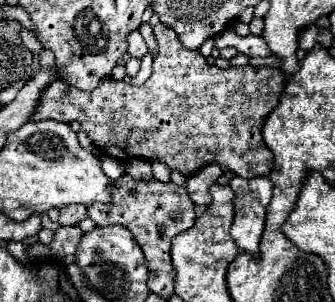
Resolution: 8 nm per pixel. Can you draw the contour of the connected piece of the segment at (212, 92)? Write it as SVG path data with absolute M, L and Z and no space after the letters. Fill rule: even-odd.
M155 25L157 55L153 73L145 85L125 85L105 77L93 91L73 89L69 83L55 79L45 93L31 121L57 119L63 123L79 121L89 139L111 157L121 161L131 157L161 159L177 169L187 181L193 203L209 205L209 185L223 171L235 171L243 179L263 177L273 169L273 153L261 137L263 119L277 105L285 85L281 69L273 67L227 67L209 65L199 49L185 49L167 25ZM217 163L217 165L205 165ZM197 169L197 173L193 173Z

